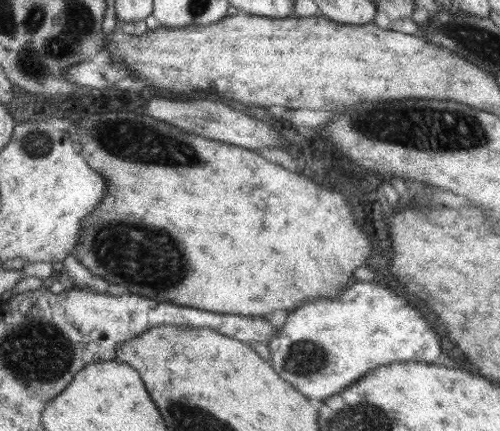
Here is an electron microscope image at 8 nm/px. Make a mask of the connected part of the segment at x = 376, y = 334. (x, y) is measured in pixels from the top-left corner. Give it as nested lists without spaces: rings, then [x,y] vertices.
[[[354,283],[336,299],[318,299],[288,313],[276,337],[268,341],[272,367],[282,379],[313,402],[356,383],[380,365],[442,361],[440,335],[424,313],[386,285]]]

